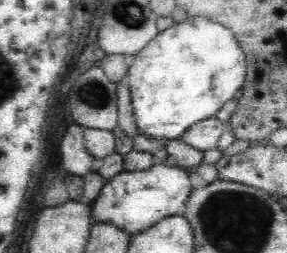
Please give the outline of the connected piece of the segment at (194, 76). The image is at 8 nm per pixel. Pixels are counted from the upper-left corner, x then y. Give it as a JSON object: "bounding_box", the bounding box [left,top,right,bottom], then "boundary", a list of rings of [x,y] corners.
{"bounding_box":[125,17,246,139],"boundary":[[[206,17],[186,18],[158,32],[132,59],[125,81],[130,89],[137,131],[148,137],[179,139],[195,123],[214,118],[226,101],[236,100],[246,81],[246,57],[234,32]]]}

